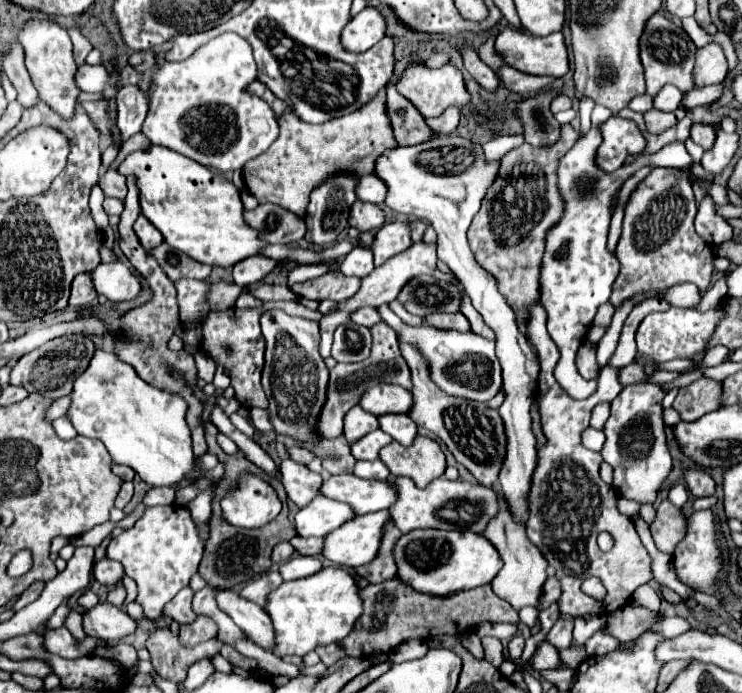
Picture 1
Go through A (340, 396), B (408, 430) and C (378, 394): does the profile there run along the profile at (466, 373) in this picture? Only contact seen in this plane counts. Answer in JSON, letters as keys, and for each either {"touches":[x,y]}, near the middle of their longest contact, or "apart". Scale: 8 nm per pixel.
{"A":{"touches":[391,328]},"B":"apart","C":"apart"}

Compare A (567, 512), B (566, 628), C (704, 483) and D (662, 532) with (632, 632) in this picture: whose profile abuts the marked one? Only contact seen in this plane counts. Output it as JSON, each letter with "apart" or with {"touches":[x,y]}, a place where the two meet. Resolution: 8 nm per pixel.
{"A":{"touches":[616,609]},"B":"apart","C":"apart","D":"apart"}

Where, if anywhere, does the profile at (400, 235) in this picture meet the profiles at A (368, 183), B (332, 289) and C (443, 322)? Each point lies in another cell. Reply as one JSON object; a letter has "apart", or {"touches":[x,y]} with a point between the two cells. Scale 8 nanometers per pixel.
{"A":"apart","B":"apart","C":"apart"}

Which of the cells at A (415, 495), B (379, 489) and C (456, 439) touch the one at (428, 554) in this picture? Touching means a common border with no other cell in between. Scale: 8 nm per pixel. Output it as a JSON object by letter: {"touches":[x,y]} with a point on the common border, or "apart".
{"A":{"touches":[442,529]},"B":"apart","C":"apart"}

